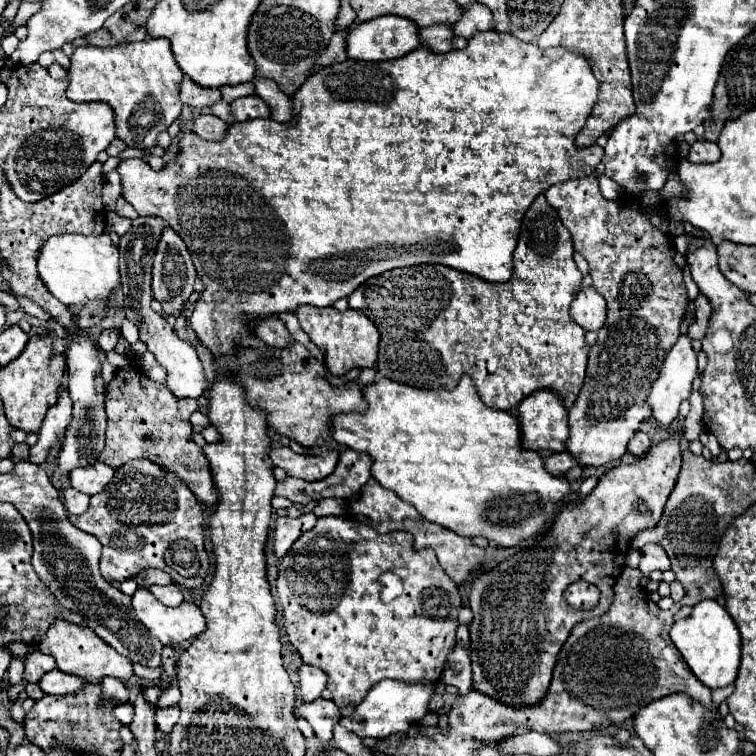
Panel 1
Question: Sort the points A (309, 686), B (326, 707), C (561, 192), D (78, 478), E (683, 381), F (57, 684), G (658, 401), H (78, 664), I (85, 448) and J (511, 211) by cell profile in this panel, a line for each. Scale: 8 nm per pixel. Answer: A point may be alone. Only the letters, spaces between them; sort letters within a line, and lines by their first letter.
A
B
C
D
E G
F
H
I
J

